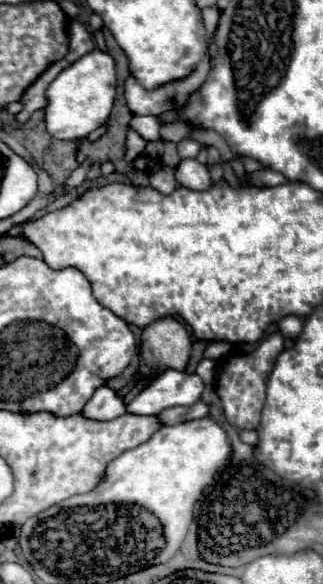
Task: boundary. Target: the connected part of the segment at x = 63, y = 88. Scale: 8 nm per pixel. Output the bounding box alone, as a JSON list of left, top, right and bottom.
[45,49,115,139]

